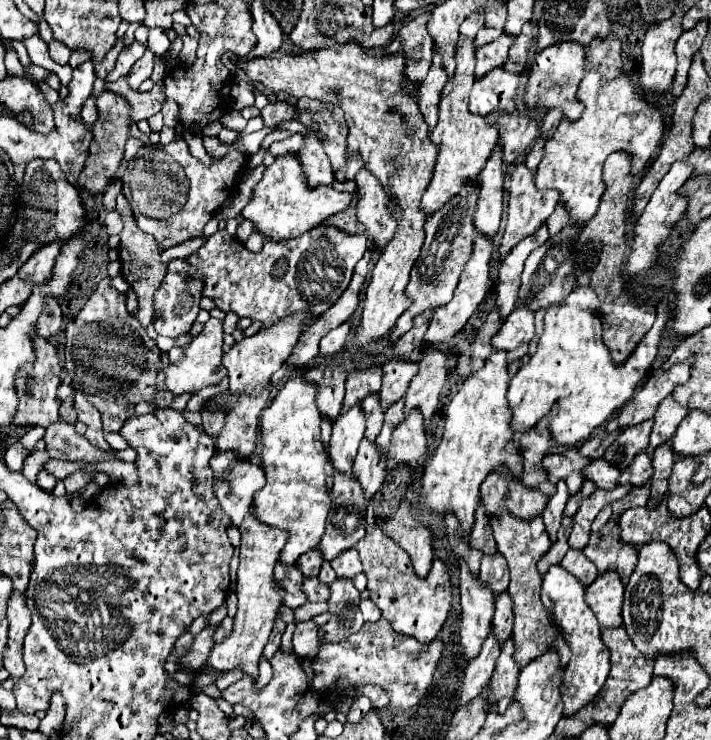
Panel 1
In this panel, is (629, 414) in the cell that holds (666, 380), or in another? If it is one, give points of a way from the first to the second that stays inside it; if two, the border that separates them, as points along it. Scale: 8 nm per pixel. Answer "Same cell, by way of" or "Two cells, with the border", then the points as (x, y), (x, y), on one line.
Same cell, by way of (649, 399)

